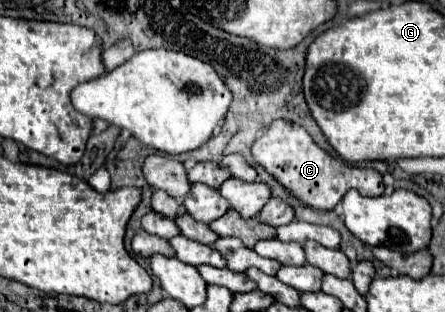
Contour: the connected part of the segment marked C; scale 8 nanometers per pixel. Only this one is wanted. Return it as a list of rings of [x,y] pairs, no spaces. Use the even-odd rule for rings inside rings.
[[[273,121],[265,135],[251,145],[253,159],[273,175],[293,197],[297,197],[305,207],[317,211],[333,211],[333,207],[343,199],[349,189],[357,189],[361,195],[379,197],[383,193],[381,173],[373,167],[351,167],[345,161],[339,161],[327,155],[317,147],[311,135],[297,123],[291,121]]]

